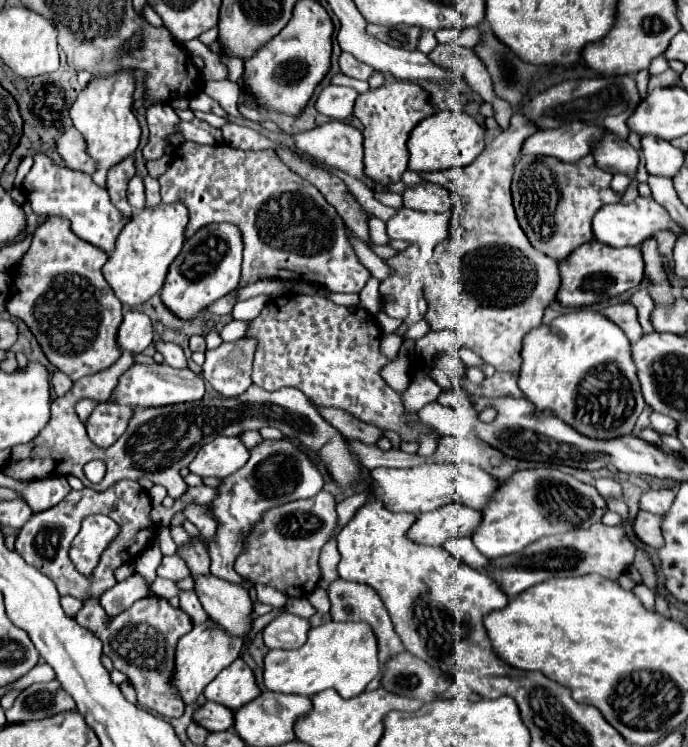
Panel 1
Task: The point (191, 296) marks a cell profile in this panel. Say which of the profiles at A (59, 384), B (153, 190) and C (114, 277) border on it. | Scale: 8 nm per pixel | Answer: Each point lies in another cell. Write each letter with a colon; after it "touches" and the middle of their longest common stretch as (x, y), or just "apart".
A: apart
B: apart
C: touches (171, 263)

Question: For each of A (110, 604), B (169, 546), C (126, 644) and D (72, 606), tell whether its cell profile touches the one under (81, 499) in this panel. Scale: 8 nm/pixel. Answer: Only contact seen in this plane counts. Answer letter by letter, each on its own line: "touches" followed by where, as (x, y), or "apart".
A: touches (107, 589)
B: touches (156, 534)
C: touches (90, 596)
D: touches (73, 596)

